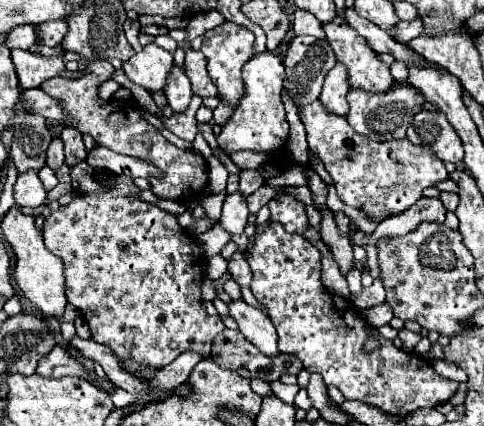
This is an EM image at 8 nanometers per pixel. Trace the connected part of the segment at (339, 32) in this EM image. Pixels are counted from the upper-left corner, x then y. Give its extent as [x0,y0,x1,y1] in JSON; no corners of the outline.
[324,17,392,93]

